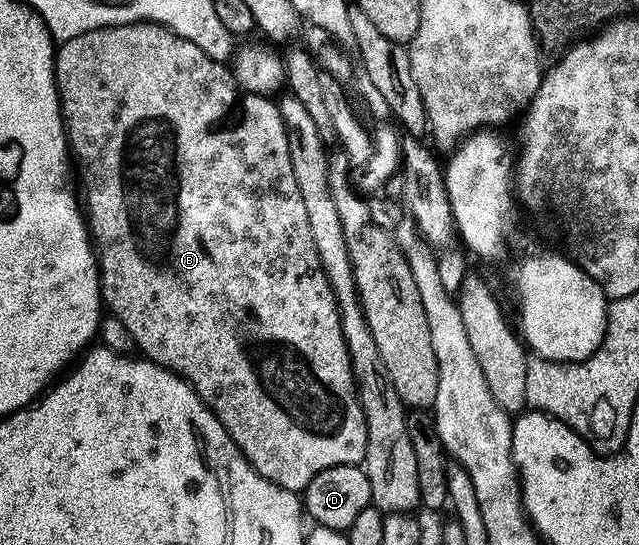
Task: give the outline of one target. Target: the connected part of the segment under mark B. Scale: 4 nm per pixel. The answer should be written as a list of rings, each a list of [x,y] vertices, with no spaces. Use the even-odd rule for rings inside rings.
[[[129,23],[119,27],[101,27],[92,29],[88,33],[80,33],[71,39],[61,40],[60,46],[54,52],[54,79],[58,82],[58,97],[62,104],[62,121],[66,128],[66,137],[69,150],[78,158],[78,167],[82,170],[82,183],[86,186],[86,199],[84,195],[84,214],[88,220],[90,237],[94,240],[98,257],[98,278],[102,285],[102,297],[107,308],[112,310],[113,318],[118,319],[132,333],[134,346],[145,358],[151,359],[162,367],[175,371],[194,392],[210,408],[224,429],[232,437],[232,441],[240,449],[240,453],[252,464],[254,471],[260,477],[272,481],[278,487],[283,487],[295,493],[305,492],[308,481],[316,477],[329,467],[336,465],[358,465],[366,457],[366,418],[358,400],[358,389],[354,385],[354,370],[350,364],[350,354],[344,341],[344,333],[340,327],[338,316],[338,303],[334,300],[332,289],[328,285],[328,277],[320,263],[320,253],[316,249],[316,241],[312,237],[312,225],[308,223],[308,209],[304,207],[304,197],[300,195],[300,185],[296,183],[296,173],[292,173],[292,157],[288,157],[288,133],[284,129],[284,121],[280,117],[280,109],[273,98],[265,95],[252,95],[244,93],[234,78],[233,70],[223,60],[213,59],[192,41],[180,37],[169,27],[161,23]]]

